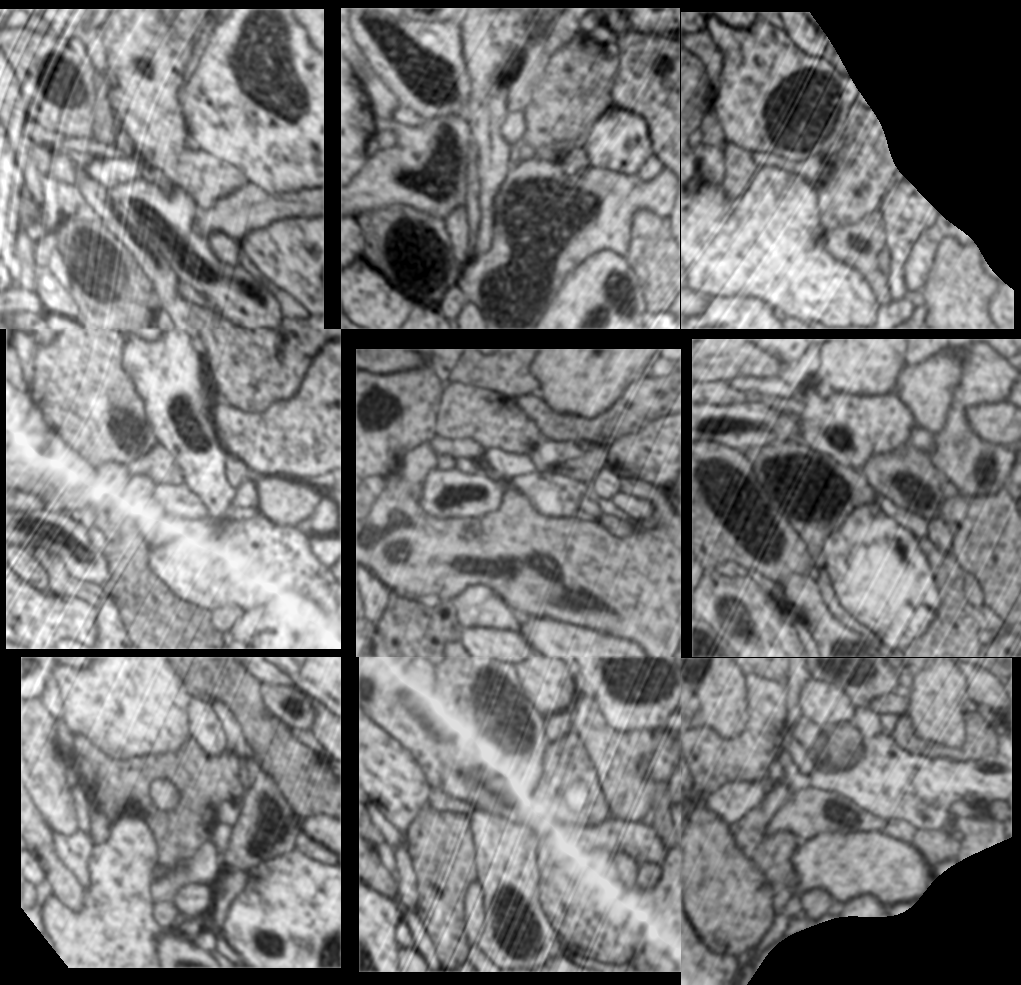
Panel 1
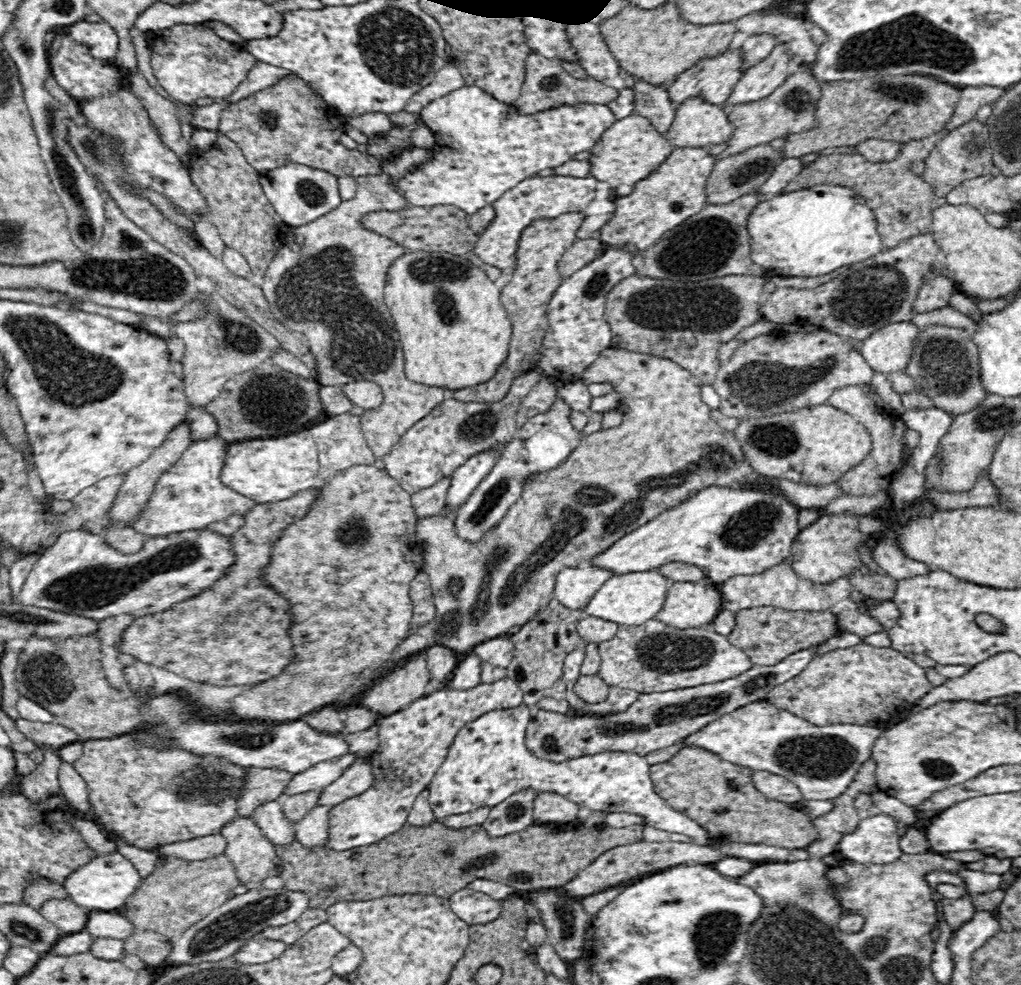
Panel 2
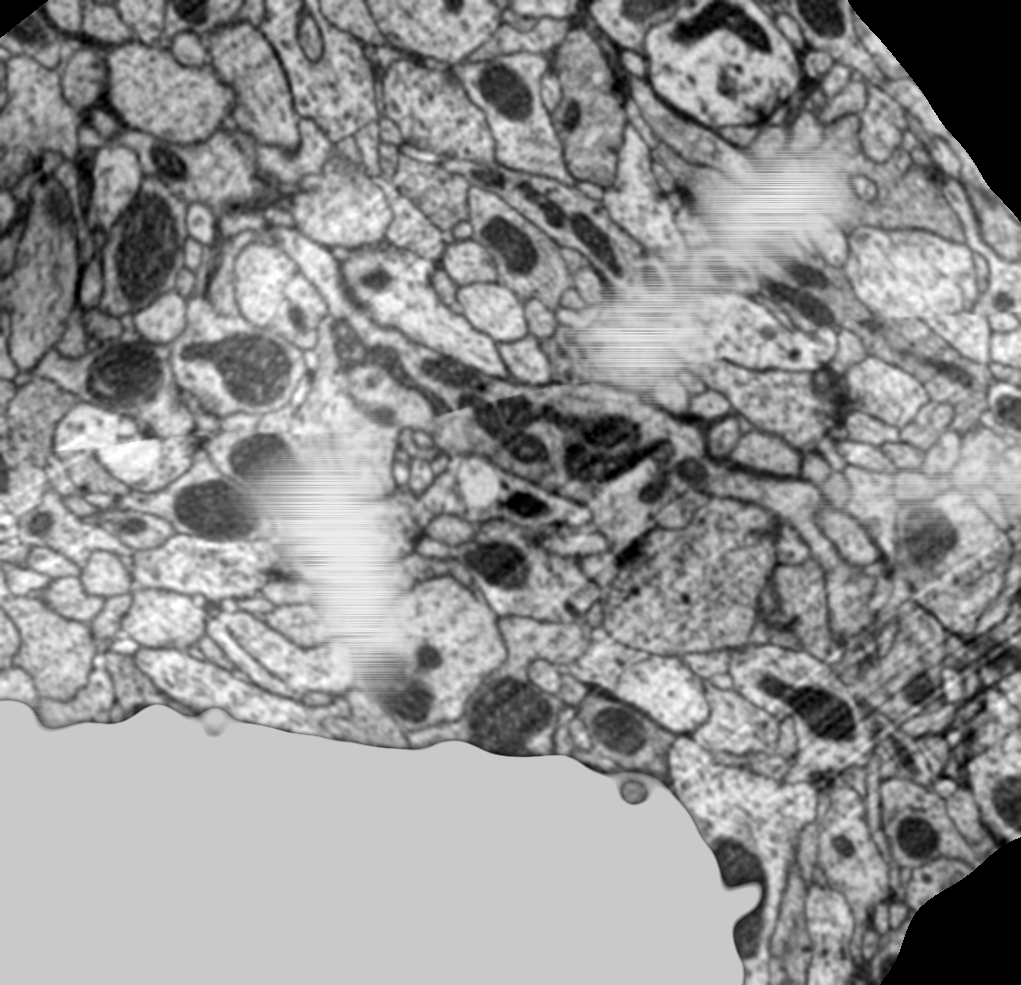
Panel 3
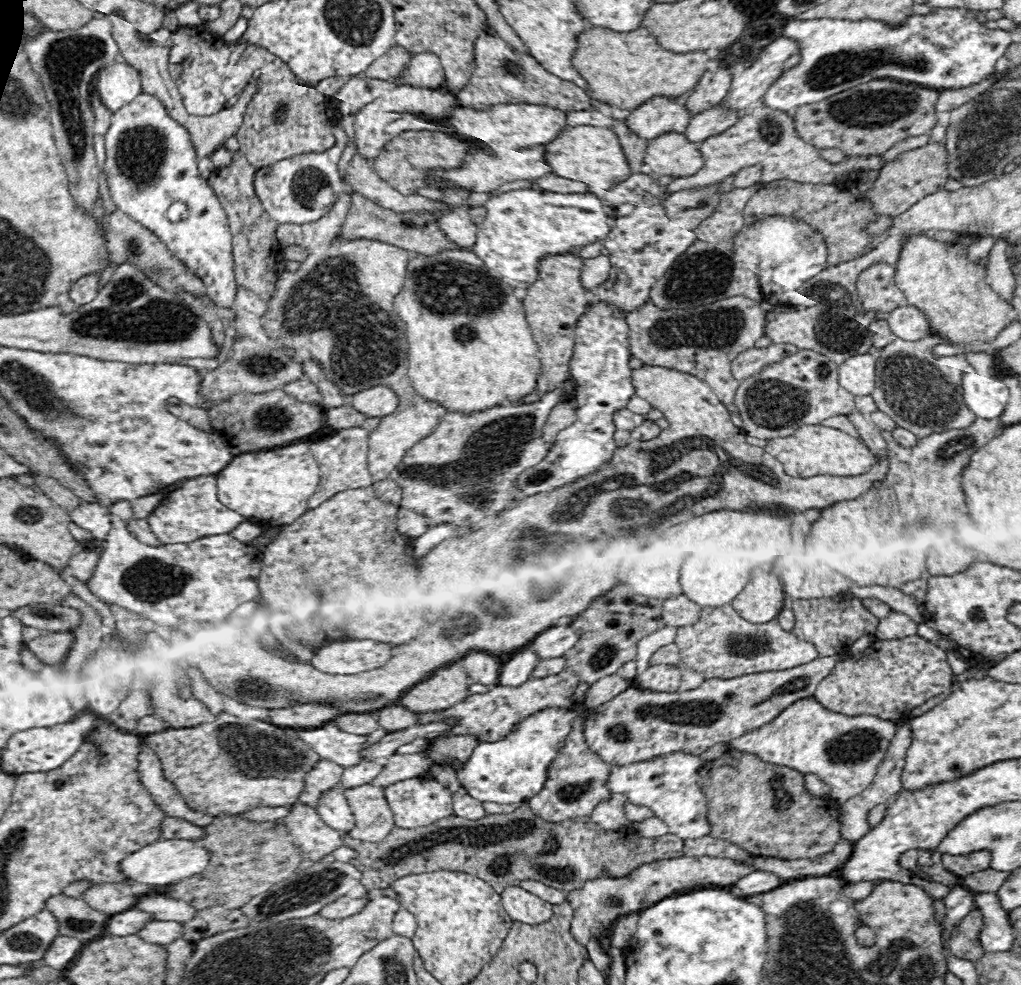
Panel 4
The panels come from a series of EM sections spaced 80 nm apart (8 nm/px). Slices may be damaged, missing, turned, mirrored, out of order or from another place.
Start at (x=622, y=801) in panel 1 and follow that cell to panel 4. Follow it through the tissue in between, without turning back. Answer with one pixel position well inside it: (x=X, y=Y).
(x=811, y=573)

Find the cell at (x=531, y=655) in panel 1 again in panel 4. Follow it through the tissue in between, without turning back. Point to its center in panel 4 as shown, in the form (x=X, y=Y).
(x=717, y=577)

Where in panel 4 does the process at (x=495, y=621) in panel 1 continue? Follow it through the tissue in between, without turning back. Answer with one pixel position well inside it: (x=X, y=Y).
(x=654, y=578)

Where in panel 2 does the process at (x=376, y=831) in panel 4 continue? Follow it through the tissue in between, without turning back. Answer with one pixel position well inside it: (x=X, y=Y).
(x=312, y=831)

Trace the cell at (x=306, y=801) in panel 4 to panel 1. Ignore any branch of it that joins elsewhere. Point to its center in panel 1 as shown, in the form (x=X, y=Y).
(x=158, y=463)

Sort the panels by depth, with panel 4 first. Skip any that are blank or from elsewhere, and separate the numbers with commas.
4, 3, 2, 1

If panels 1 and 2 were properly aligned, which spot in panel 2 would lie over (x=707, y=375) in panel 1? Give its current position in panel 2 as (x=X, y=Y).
(x=552, y=253)

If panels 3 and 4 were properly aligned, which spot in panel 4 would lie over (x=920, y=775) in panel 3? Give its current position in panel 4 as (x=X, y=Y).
(x=36, y=614)

